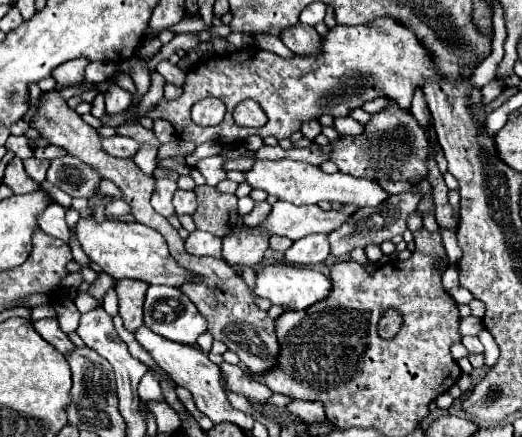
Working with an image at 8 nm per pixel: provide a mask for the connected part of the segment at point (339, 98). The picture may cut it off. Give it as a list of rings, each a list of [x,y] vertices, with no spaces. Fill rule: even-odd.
[[[376,18],[364,26],[334,26],[322,36],[322,50],[316,56],[280,58],[274,52],[246,48],[230,54],[214,54],[196,62],[184,82],[184,94],[178,100],[162,98],[152,110],[146,112],[152,120],[168,120],[178,138],[194,144],[216,142],[228,146],[244,142],[248,136],[274,136],[278,140],[290,138],[300,130],[302,122],[318,120],[322,114],[348,116],[354,108],[362,108],[368,100],[386,96],[402,110],[410,110],[412,96],[426,82],[438,82],[442,72],[434,66],[432,54],[422,46],[416,34],[394,18]],[[216,96],[226,104],[226,116],[218,126],[202,128],[192,122],[190,108],[206,98]],[[242,100],[256,100],[268,116],[262,128],[240,128],[232,120],[232,110]]]

